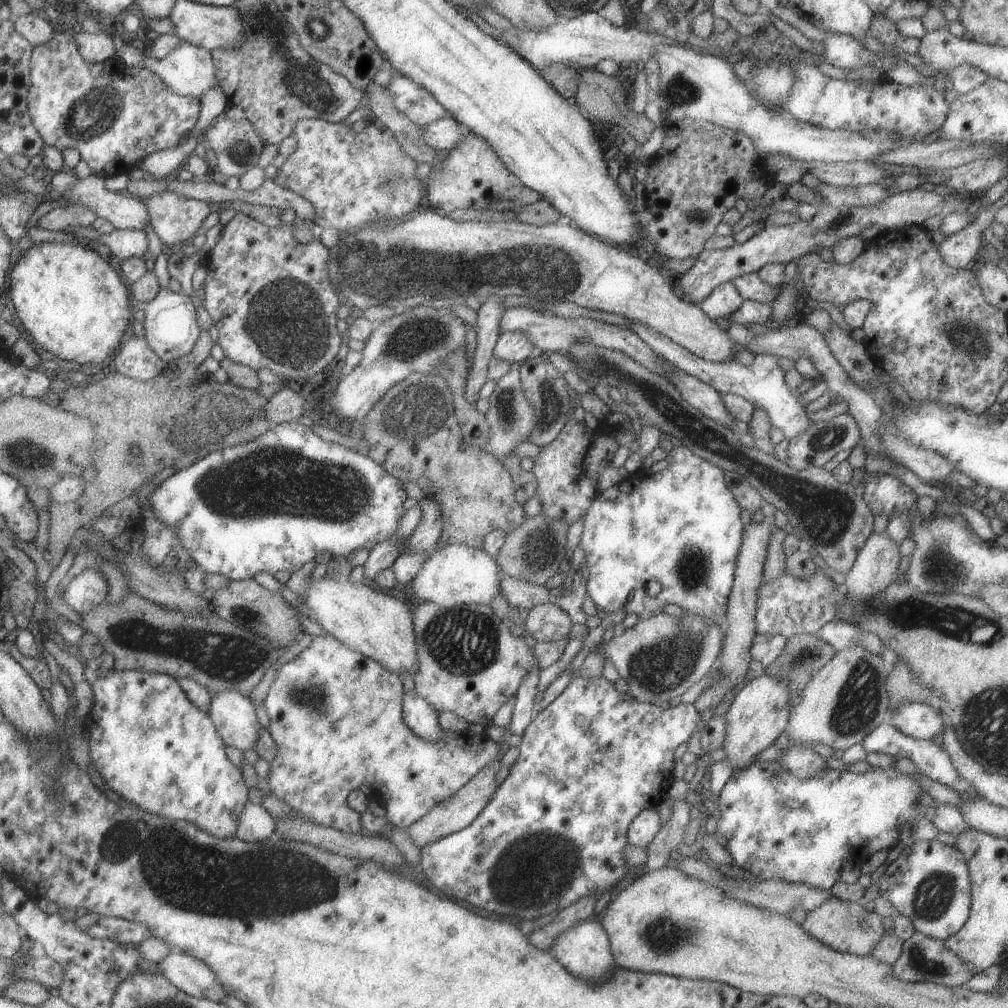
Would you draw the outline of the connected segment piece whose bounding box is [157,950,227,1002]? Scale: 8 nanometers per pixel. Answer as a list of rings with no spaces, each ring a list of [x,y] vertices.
[[[171,950],[163,960],[159,960],[157,970],[157,974],[167,978],[175,988],[193,998],[219,1002],[223,996],[227,996],[221,982],[215,980],[215,974],[205,962],[177,950]]]

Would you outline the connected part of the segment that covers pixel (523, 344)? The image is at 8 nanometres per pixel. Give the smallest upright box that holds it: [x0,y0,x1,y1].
[493,334,535,366]

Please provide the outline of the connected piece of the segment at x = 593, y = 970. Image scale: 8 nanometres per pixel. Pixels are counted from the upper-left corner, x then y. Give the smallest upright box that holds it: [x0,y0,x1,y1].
[549,922,615,982]

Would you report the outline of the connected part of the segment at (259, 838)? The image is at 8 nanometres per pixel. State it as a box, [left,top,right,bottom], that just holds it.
[235,802,275,842]

